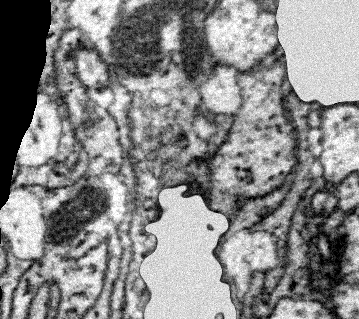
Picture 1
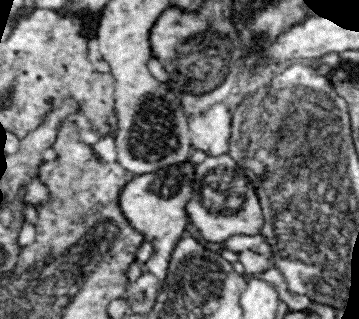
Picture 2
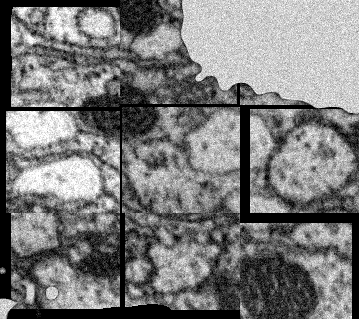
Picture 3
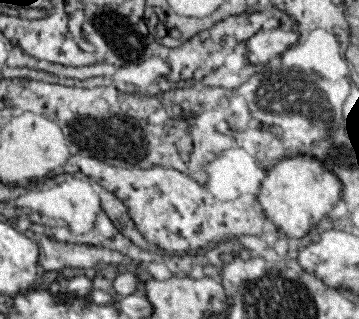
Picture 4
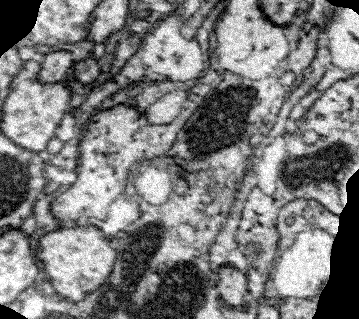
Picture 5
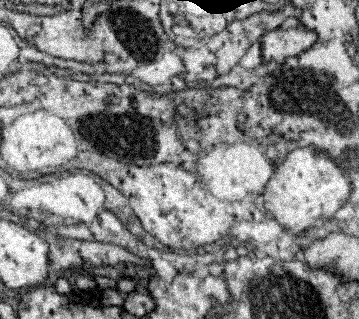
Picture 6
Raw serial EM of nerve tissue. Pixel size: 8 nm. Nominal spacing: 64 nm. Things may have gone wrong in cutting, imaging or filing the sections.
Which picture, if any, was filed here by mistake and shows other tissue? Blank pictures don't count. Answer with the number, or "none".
2

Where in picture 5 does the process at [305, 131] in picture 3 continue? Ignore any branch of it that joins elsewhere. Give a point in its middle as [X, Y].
[77, 259]

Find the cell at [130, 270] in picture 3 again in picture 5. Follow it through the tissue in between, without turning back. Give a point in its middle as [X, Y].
[56, 65]

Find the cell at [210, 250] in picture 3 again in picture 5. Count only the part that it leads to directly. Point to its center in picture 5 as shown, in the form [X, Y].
[32, 111]

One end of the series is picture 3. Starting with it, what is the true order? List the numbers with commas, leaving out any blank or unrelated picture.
3, 6, 4, 1, 5

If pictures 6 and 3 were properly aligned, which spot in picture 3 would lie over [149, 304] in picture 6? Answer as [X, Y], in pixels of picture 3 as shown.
[154, 273]

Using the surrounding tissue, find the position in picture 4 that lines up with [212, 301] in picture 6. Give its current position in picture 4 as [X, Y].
[204, 300]

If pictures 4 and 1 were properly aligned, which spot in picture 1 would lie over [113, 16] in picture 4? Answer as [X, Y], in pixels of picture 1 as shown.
[55, 217]

